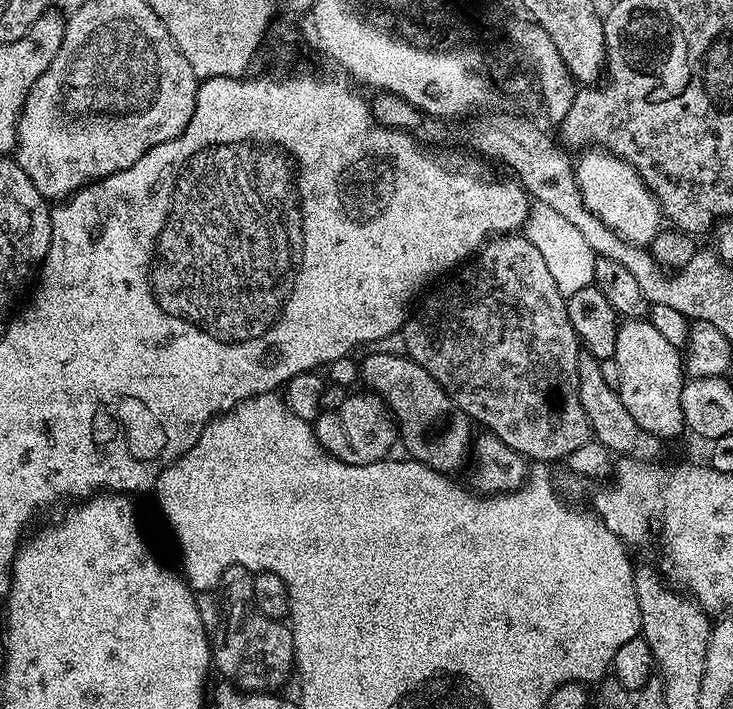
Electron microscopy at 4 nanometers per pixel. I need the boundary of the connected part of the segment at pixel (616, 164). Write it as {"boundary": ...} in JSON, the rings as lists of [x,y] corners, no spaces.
{"boundary":[[[593,147],[574,164],[576,184],[583,204],[593,215],[615,233],[620,240],[633,247],[647,247],[661,233],[663,211],[656,196],[645,186],[644,180],[633,168],[608,149]]]}

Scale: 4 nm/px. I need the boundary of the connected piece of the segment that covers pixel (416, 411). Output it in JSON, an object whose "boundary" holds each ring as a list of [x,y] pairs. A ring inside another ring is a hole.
{"boundary":[[[372,352],[363,361],[359,361],[359,379],[365,384],[365,389],[371,390],[384,402],[385,409],[390,413],[394,421],[395,431],[398,433],[398,440],[404,443],[404,448],[411,459],[420,464],[425,464],[427,468],[439,469],[440,448],[444,452],[452,450],[467,451],[471,445],[471,435],[462,426],[457,426],[458,422],[454,417],[454,412],[449,410],[448,404],[452,401],[438,386],[418,362],[414,362],[407,354],[396,352]],[[436,420],[445,420],[440,432],[444,435],[444,441],[440,444],[440,436],[436,433]]]}

